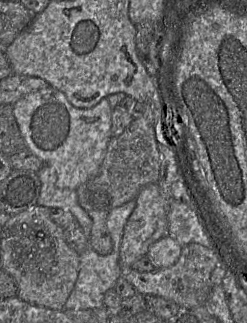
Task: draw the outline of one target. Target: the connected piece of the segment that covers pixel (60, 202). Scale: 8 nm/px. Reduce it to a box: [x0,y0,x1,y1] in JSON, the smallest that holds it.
[36,165,92,240]

